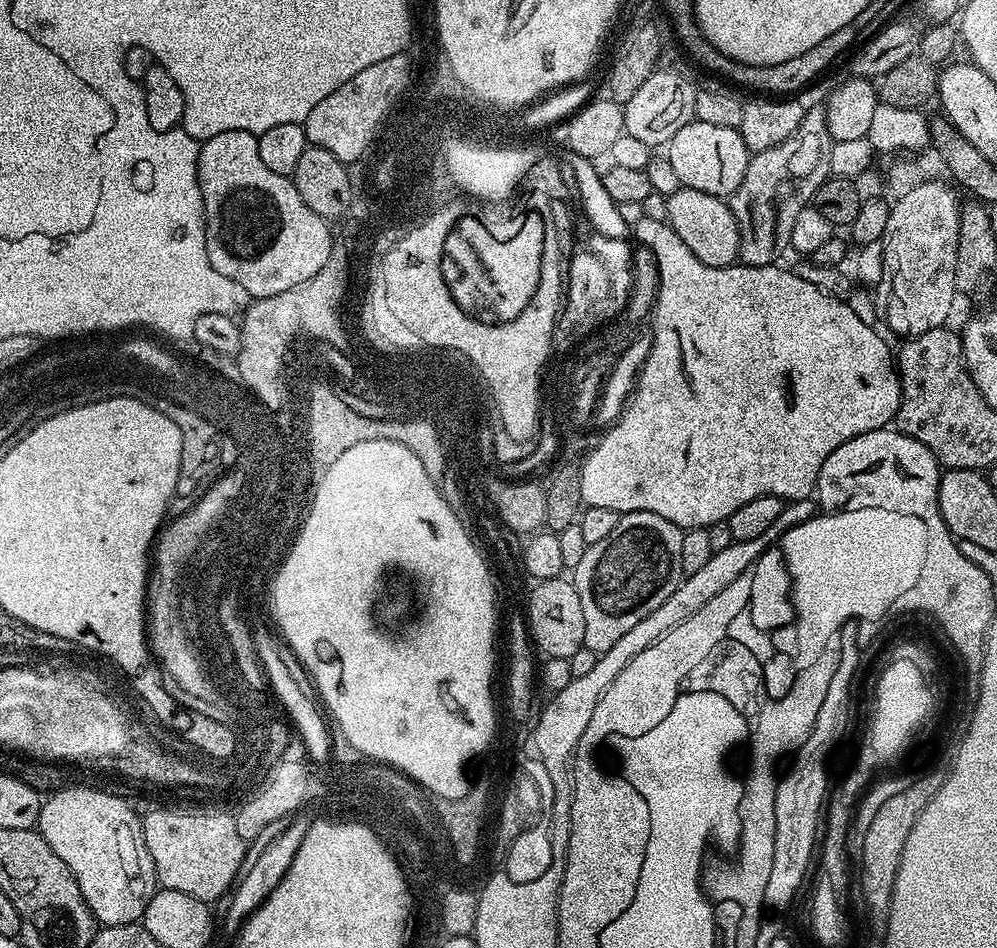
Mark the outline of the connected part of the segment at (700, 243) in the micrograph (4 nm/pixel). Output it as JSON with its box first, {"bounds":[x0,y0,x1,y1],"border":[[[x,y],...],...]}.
{"bounds":[666,186,740,268],"border":[[[683,186],[666,199],[668,202],[666,222],[701,262],[715,268],[726,268],[737,263],[740,255],[740,231],[732,213],[731,203],[727,199],[714,194],[702,194],[702,190]]]}

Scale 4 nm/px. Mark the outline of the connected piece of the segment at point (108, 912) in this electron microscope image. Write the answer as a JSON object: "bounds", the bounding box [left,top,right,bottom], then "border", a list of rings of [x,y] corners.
{"bounds":[38,786,158,928],"border":[[[65,786],[59,792],[51,793],[41,803],[38,831],[42,838],[70,866],[70,874],[86,898],[92,916],[97,925],[113,928],[123,924],[135,924],[143,917],[150,898],[158,891],[154,862],[150,850],[146,850],[144,826],[141,817],[136,816],[133,805],[112,792],[103,792],[100,788],[71,788]]]}

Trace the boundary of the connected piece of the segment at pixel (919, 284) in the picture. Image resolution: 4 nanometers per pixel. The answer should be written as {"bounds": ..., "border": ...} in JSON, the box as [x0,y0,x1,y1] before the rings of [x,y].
{"bounds":[882,180,961,338],"border":[[[944,180],[922,181],[908,191],[901,191],[888,210],[886,230],[882,237],[884,275],[888,284],[888,301],[883,301],[882,316],[888,319],[888,328],[900,338],[921,336],[935,328],[943,328],[949,322],[952,303],[958,299],[956,290],[956,267],[958,266],[958,228],[961,204],[956,197],[957,189]]]}

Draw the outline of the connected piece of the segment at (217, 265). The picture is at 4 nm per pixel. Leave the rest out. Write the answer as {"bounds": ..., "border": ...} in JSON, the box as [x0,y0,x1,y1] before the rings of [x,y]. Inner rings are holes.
{"bounds":[198,130,331,298],"border":[[[226,130],[222,134],[214,134],[214,138],[203,141],[200,146],[200,157],[198,158],[198,182],[200,183],[200,193],[204,203],[204,225],[206,226],[206,254],[210,258],[210,264],[218,274],[226,274],[226,278],[234,278],[242,290],[246,290],[249,297],[259,298],[270,294],[282,294],[282,290],[290,290],[290,286],[298,286],[298,282],[306,282],[326,266],[330,258],[331,243],[329,241],[329,228],[322,216],[314,214],[306,202],[302,202],[302,194],[292,184],[291,179],[282,174],[274,174],[266,162],[262,162],[260,153],[260,141],[257,133],[246,130]]]}

